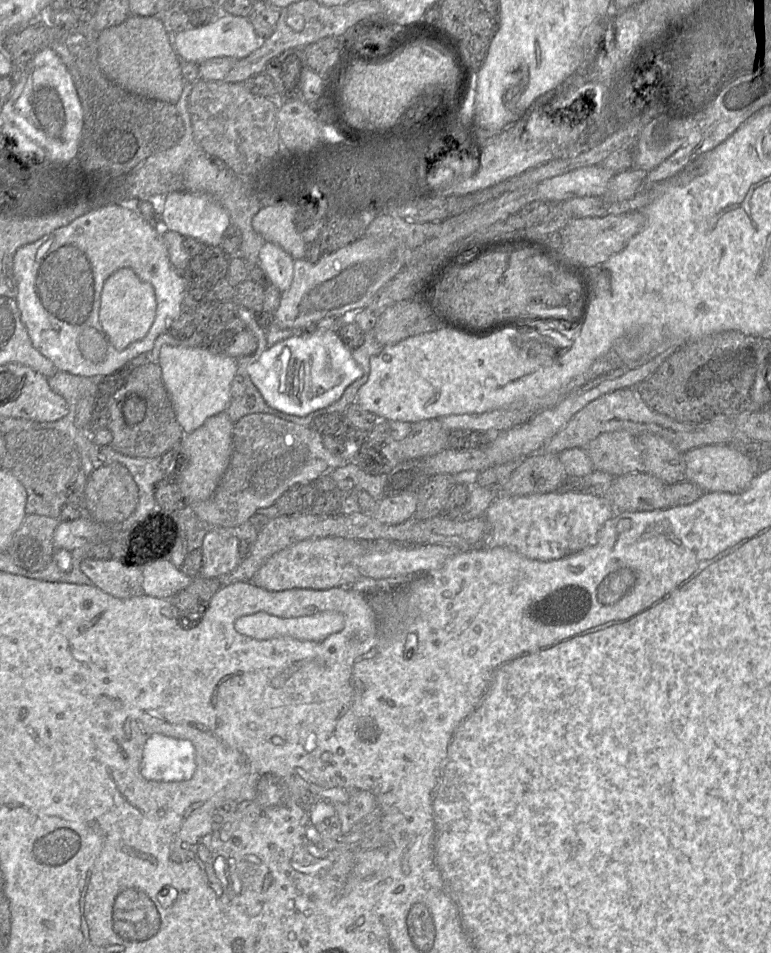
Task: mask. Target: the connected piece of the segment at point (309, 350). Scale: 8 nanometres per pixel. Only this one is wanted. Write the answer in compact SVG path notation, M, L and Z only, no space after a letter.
M316 330L302 336L290 337L267 348L258 360L248 367L248 374L271 408L285 414L304 417L340 399L345 389L362 376L362 370L352 357L352 350L337 332Z

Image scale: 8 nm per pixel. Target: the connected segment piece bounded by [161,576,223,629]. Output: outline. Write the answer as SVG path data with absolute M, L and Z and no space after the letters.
M196 576L176 595L161 599L173 599L179 626L193 629L200 624L212 597L222 586L216 578Z

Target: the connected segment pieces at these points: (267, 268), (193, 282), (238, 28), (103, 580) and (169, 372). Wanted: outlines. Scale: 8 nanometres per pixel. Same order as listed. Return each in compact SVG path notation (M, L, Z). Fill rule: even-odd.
M265 242L260 249L257 266L267 273L270 284L281 293L289 289L293 279L294 259L281 247Z
M206 246L201 253L190 258L184 271L177 272L186 282L186 290L212 289L220 279L226 277L230 258L220 246Z
M223 15L205 26L181 31L175 34L175 49L183 61L201 63L215 57L243 59L260 46L260 38L247 17Z
M86 558L80 570L91 580L92 585L120 599L143 595L142 567L119 560L93 560Z
M164 345L160 350L158 364L184 434L199 428L207 418L225 411L231 402L230 386L236 376L237 359L214 353L204 346Z

